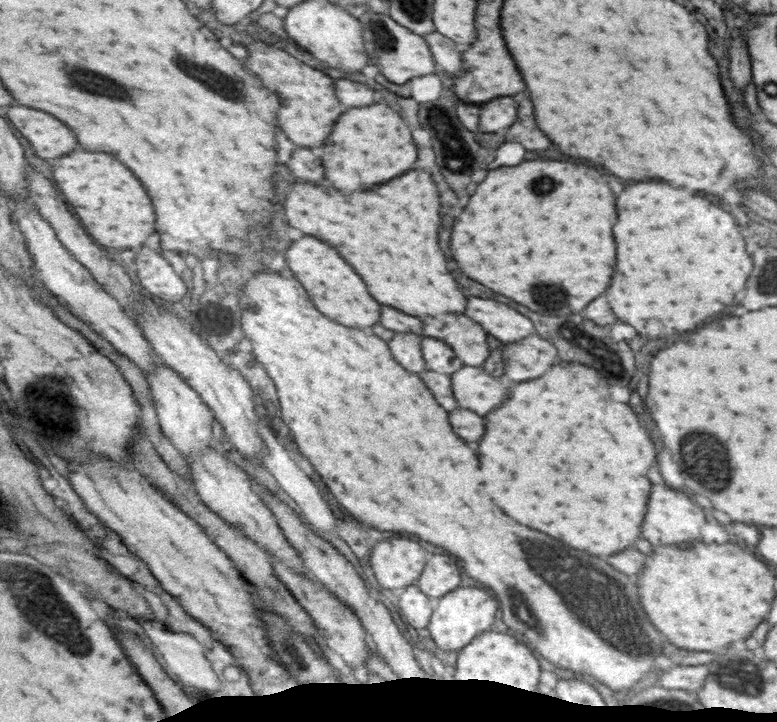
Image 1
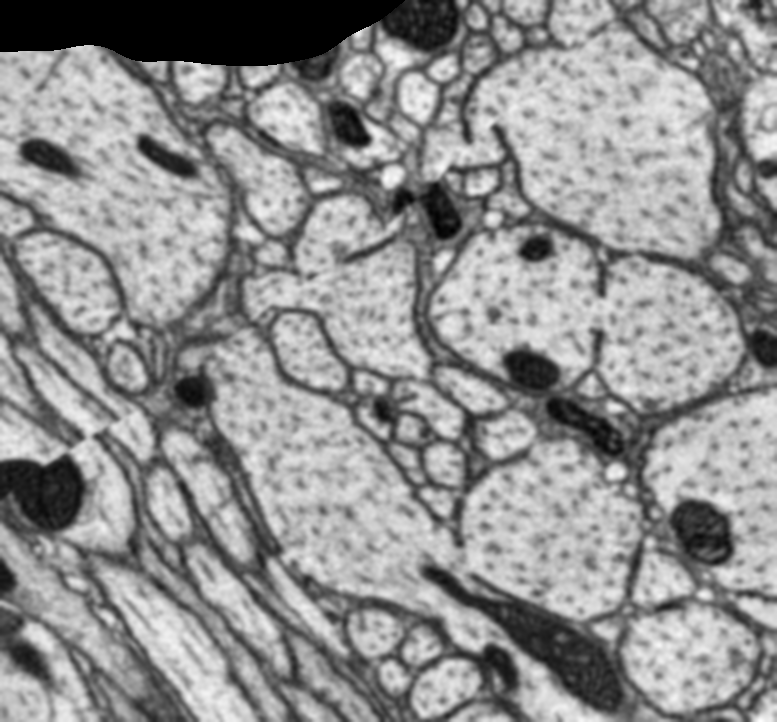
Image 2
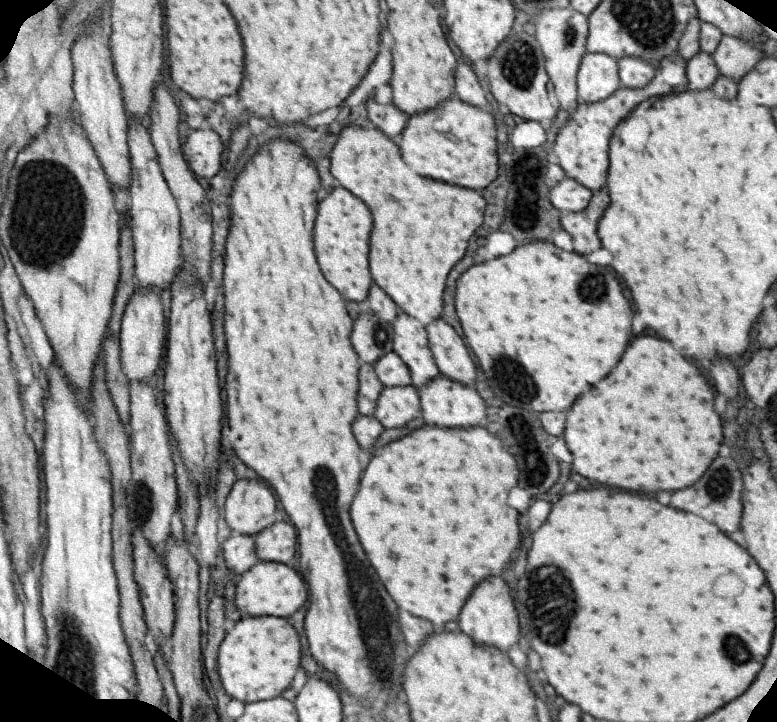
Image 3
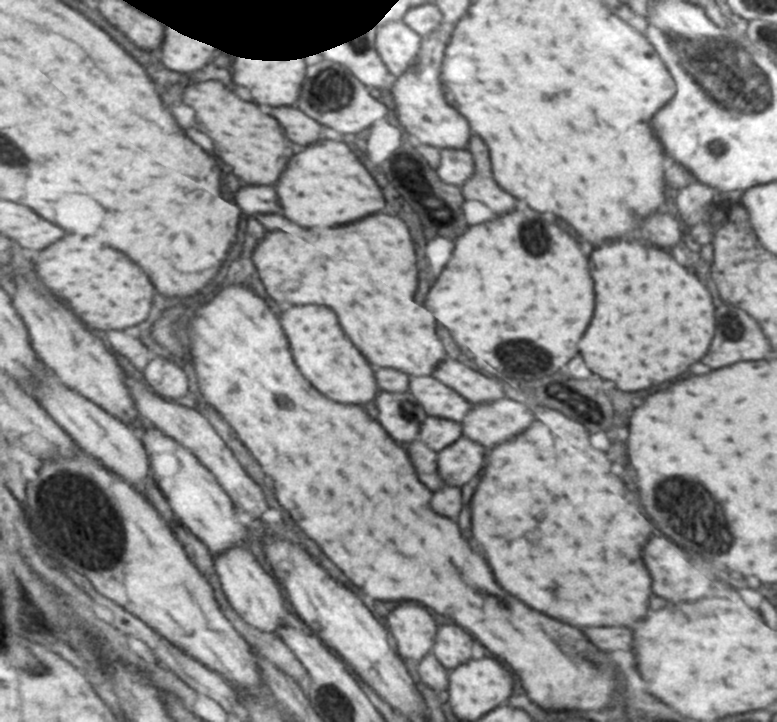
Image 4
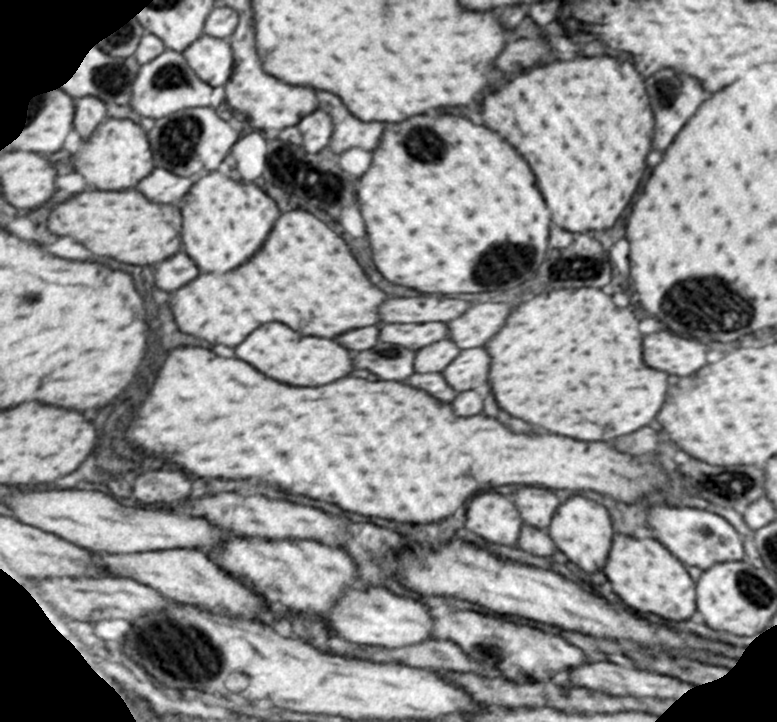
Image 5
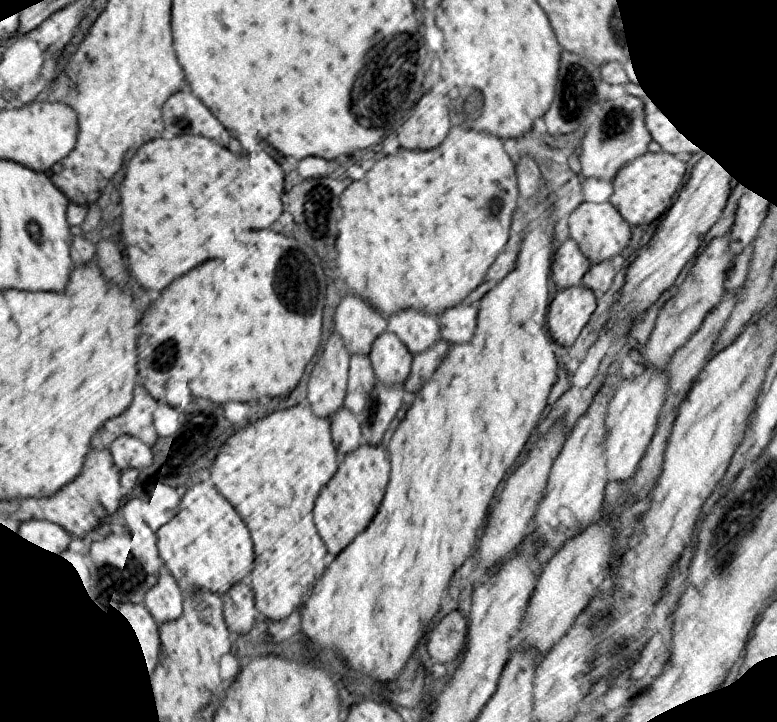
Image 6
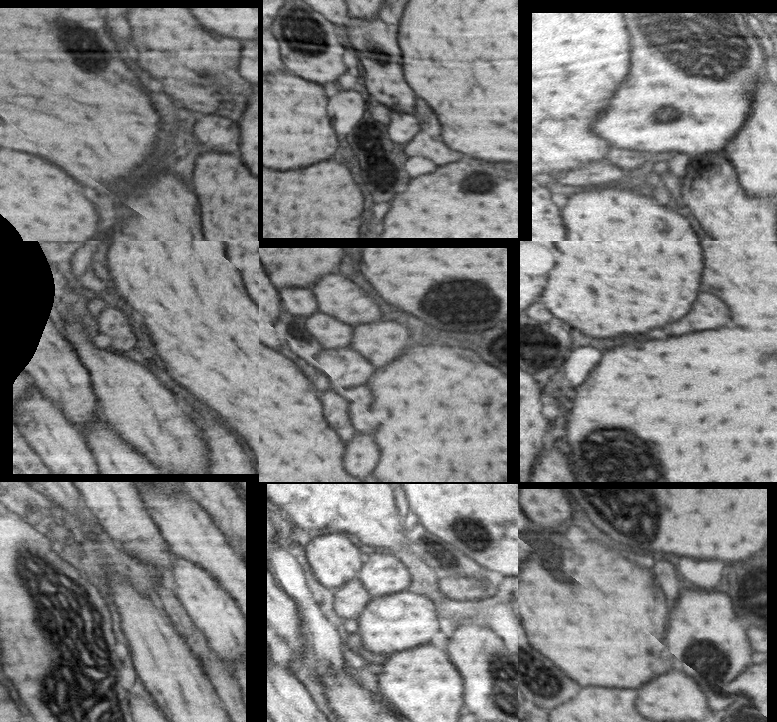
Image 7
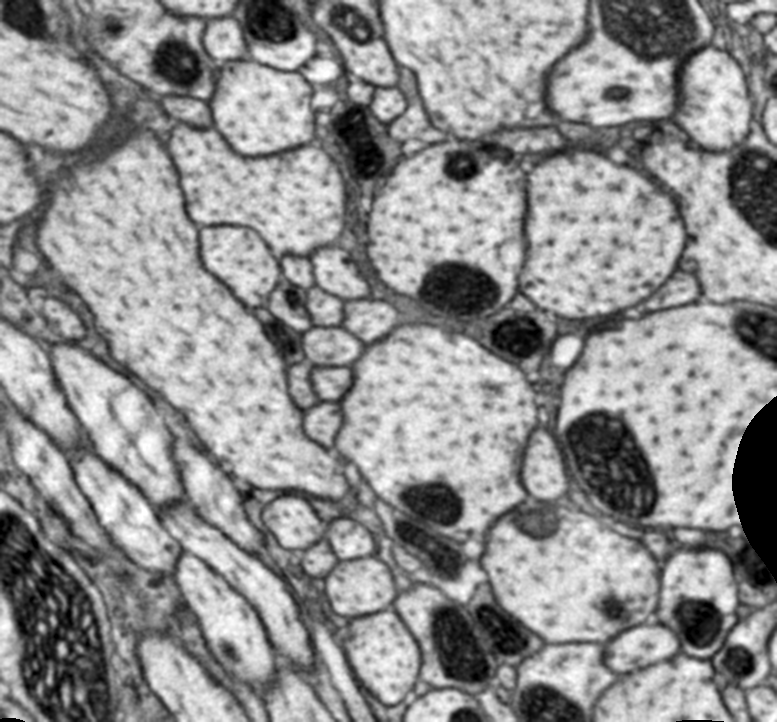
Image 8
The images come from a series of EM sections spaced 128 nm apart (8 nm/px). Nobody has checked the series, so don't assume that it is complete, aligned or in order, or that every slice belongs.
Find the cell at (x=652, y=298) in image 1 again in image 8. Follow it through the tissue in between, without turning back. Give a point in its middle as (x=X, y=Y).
(x=603, y=238)

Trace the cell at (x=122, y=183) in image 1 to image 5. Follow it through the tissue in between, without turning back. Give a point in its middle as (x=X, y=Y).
(x=30, y=444)

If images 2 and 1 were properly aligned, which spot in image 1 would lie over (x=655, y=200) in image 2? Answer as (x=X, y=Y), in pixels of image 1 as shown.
(x=655, y=121)

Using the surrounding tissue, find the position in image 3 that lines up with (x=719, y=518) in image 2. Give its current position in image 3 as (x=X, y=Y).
(x=576, y=607)

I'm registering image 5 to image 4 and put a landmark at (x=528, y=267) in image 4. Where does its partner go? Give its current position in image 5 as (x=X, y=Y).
(x=448, y=179)

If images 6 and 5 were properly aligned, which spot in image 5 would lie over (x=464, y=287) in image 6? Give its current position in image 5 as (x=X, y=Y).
(x=495, y=405)

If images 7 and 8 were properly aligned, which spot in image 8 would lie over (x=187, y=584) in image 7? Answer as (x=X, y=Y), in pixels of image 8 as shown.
(x=182, y=562)

